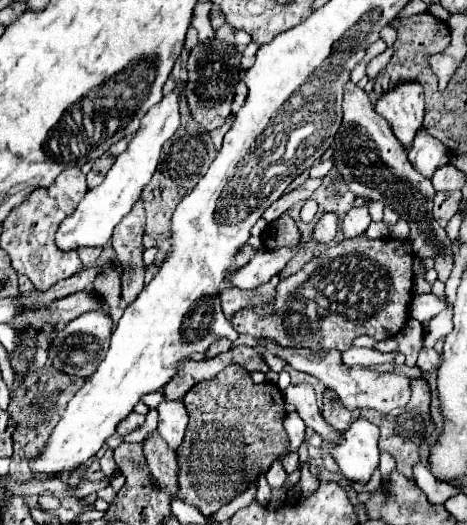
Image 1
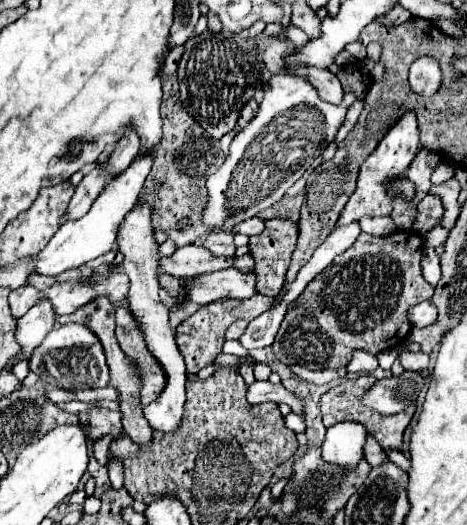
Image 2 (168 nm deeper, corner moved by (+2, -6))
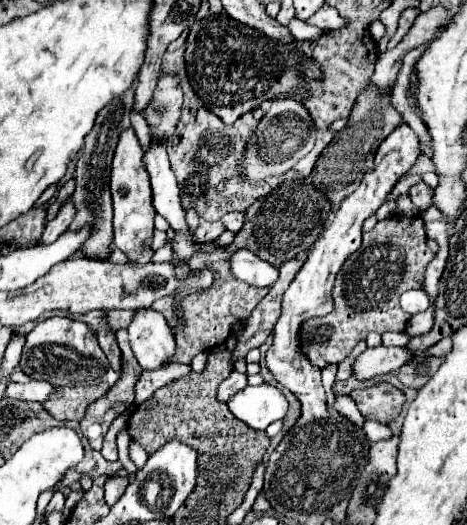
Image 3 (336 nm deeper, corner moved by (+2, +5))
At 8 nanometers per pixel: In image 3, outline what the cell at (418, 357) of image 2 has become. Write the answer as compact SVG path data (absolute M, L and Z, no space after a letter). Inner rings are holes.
M378 346L378 348L366 348L352 364L352 376L356 380L370 380L380 374L388 374L404 366L410 358L410 352L406 348L396 346Z

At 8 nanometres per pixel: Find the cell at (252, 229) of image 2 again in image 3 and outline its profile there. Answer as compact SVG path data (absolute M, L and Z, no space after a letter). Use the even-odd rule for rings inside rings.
M228 212L228 214L222 216L222 224L224 224L226 230L236 234L242 228L242 224L244 224L244 214L242 212Z

